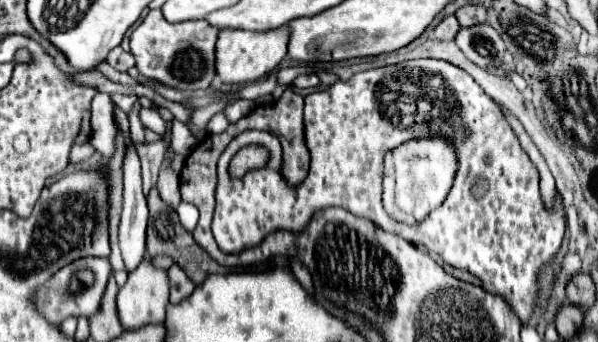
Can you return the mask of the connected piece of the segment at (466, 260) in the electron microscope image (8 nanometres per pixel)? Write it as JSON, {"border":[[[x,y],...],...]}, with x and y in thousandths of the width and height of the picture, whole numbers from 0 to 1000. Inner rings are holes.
{"border":[[[689,173],[666,190],[649,190],[635,202],[619,202],[595,213],[585,237],[565,237],[542,266],[528,266],[508,284],[508,360],[515,371],[512,418],[522,453],[515,518],[502,541],[482,541],[472,512],[472,436],[462,395],[448,383],[408,383],[401,389],[371,447],[365,471],[365,541],[361,541],[361,617],[355,646],[355,675],[365,722],[375,740],[401,740],[408,728],[431,722],[445,687],[458,675],[502,681],[535,611],[569,599],[599,635],[612,635],[642,675],[672,687],[676,699],[732,740],[749,775],[786,792],[806,822],[806,845],[839,868],[853,904],[866,921],[870,944],[880,950],[890,927],[900,863],[903,822],[900,804],[910,775],[916,775],[933,740],[945,687],[945,605],[938,570],[930,561],[926,599],[910,611],[900,553],[900,494],[886,471],[883,447],[870,430],[866,401],[846,360],[836,313],[816,284],[803,249],[776,213],[769,196],[736,178],[736,173]],[[719,389],[742,389],[766,418],[766,506],[749,582],[732,617],[722,617],[712,646],[679,664],[672,652],[652,652],[639,605],[639,494],[642,447],[656,430],[672,424],[682,406],[709,401]],[[435,418],[452,436],[455,459],[445,488],[411,506],[405,523],[381,518],[381,477],[395,442],[408,424]]]}

